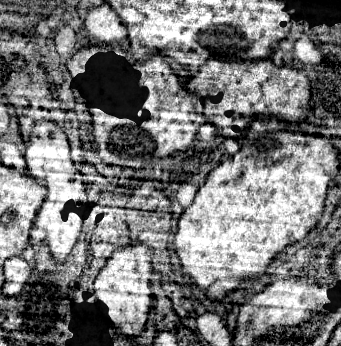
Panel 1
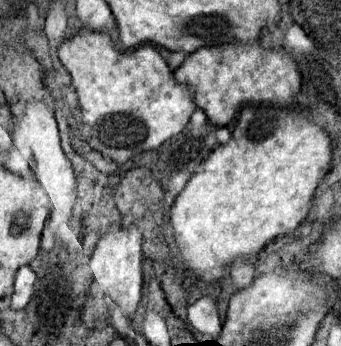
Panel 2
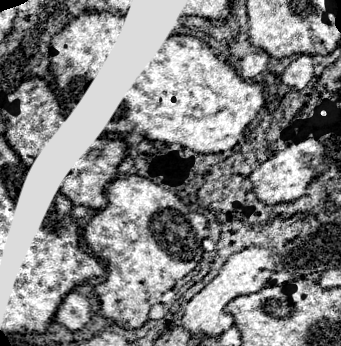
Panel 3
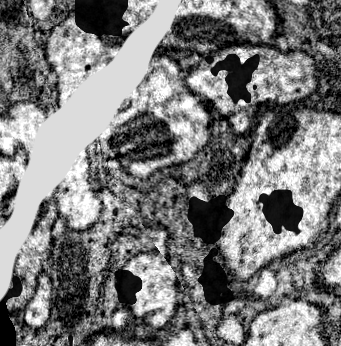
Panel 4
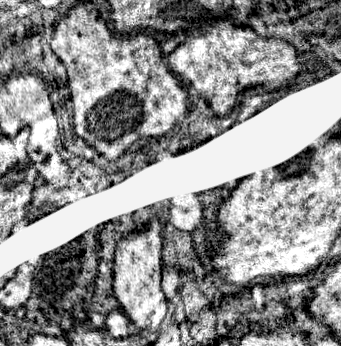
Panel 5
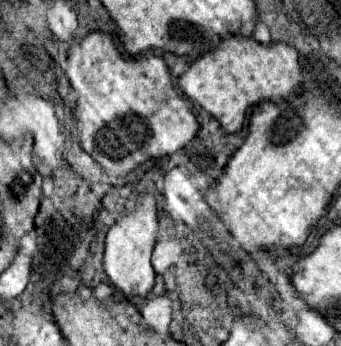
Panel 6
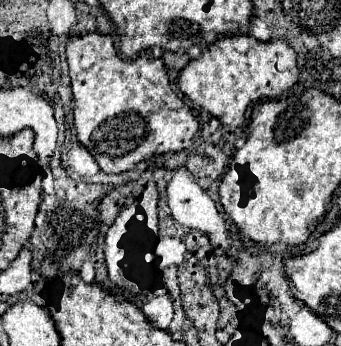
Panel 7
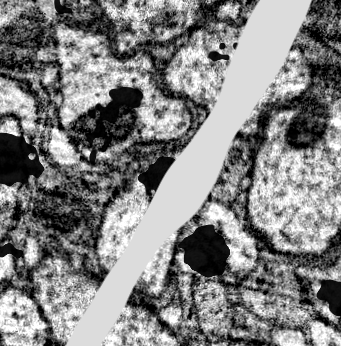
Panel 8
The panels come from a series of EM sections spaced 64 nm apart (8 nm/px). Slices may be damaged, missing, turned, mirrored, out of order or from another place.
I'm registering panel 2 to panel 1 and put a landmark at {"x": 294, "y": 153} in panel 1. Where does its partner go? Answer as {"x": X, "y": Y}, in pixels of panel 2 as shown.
{"x": 285, "y": 142}

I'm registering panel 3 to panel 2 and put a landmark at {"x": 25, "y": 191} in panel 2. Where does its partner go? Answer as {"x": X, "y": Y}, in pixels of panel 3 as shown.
{"x": 255, "y": 316}

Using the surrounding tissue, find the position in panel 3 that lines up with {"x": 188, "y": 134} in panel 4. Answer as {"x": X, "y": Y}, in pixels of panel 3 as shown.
{"x": 146, "y": 196}

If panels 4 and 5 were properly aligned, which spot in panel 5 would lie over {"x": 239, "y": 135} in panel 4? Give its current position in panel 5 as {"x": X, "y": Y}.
{"x": 219, "y": 118}

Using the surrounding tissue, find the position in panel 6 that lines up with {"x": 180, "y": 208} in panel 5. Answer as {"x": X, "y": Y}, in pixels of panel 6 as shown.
{"x": 173, "y": 193}

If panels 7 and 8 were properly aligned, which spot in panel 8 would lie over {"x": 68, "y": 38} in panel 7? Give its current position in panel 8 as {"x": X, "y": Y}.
{"x": 58, "y": 32}

